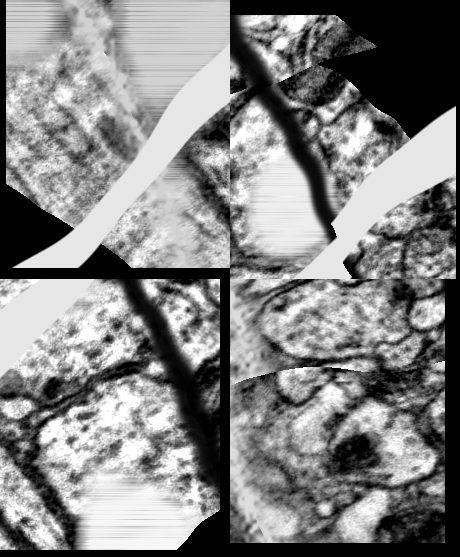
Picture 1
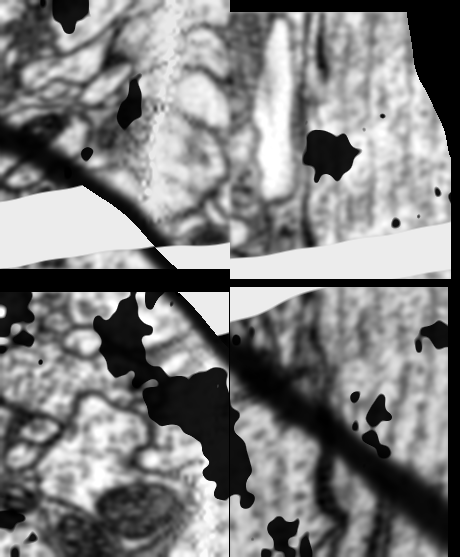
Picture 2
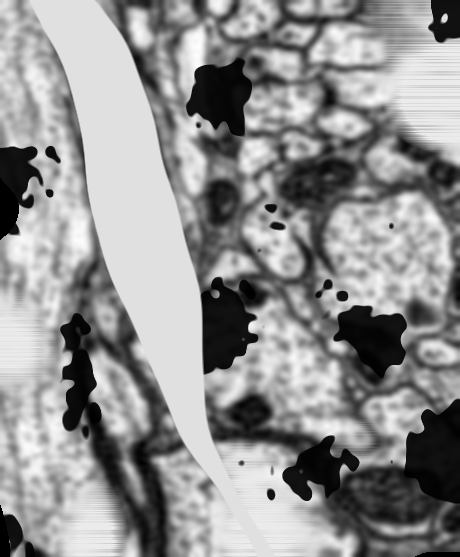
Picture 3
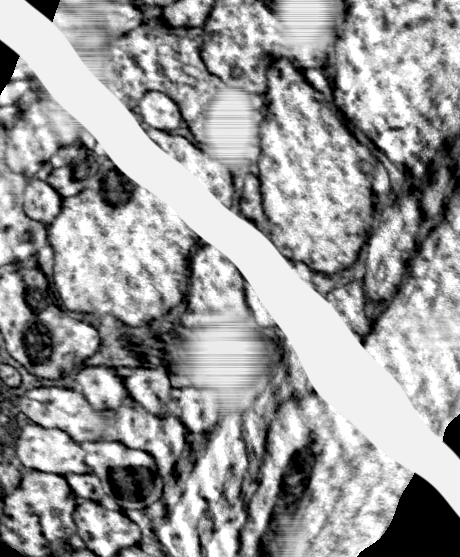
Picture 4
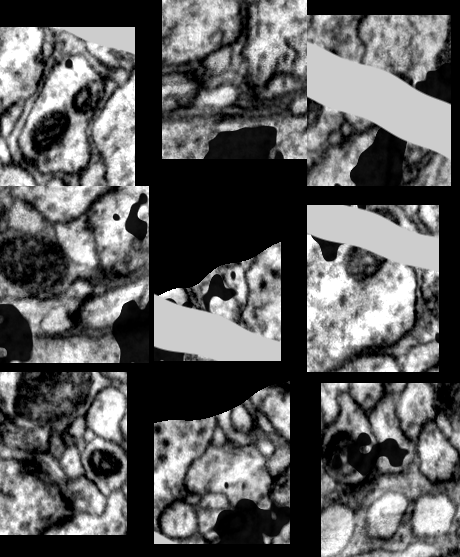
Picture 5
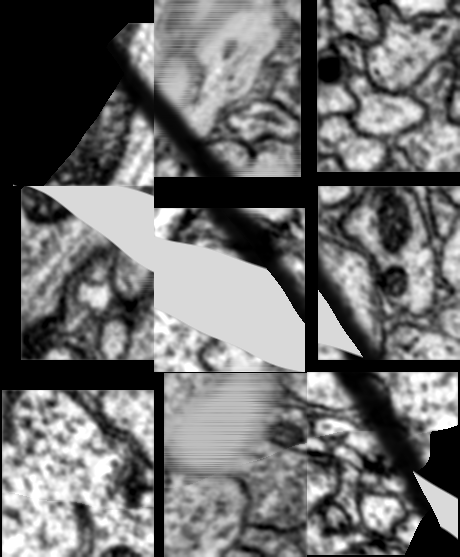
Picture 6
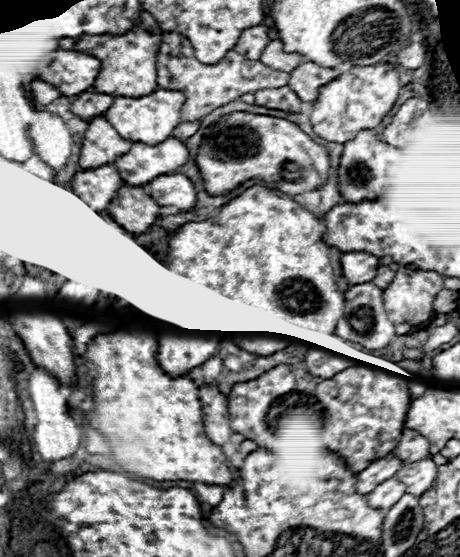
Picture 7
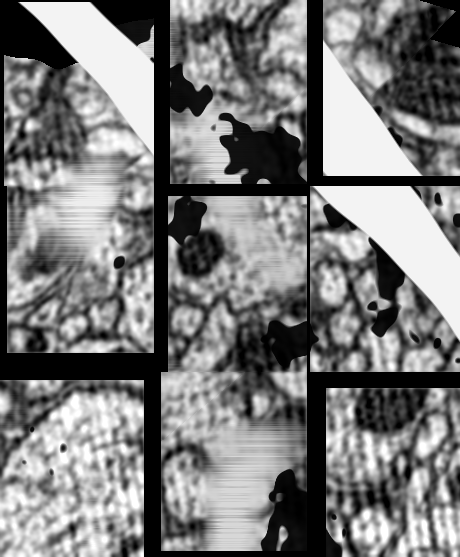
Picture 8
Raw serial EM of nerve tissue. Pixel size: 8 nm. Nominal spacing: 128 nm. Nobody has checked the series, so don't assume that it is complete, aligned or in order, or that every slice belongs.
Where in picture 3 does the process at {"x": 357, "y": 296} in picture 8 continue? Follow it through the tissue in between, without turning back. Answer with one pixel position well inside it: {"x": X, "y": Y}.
{"x": 268, "y": 108}

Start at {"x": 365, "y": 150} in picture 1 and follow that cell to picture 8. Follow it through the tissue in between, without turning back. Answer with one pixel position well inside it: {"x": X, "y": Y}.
{"x": 454, "y": 527}

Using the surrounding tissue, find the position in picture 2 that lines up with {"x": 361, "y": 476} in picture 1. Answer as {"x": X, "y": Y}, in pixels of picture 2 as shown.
{"x": 206, "y": 176}

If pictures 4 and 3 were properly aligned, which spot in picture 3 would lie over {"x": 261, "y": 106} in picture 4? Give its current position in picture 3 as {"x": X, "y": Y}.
{"x": 340, "y": 390}

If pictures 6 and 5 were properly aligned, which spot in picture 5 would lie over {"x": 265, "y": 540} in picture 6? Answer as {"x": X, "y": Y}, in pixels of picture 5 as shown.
{"x": 74, "y": 499}

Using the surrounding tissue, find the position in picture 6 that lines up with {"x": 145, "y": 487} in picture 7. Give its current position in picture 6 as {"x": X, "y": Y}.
{"x": 91, "y": 419}

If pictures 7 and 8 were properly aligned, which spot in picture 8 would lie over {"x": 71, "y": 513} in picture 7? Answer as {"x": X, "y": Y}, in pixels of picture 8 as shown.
{"x": 130, "y": 473}

